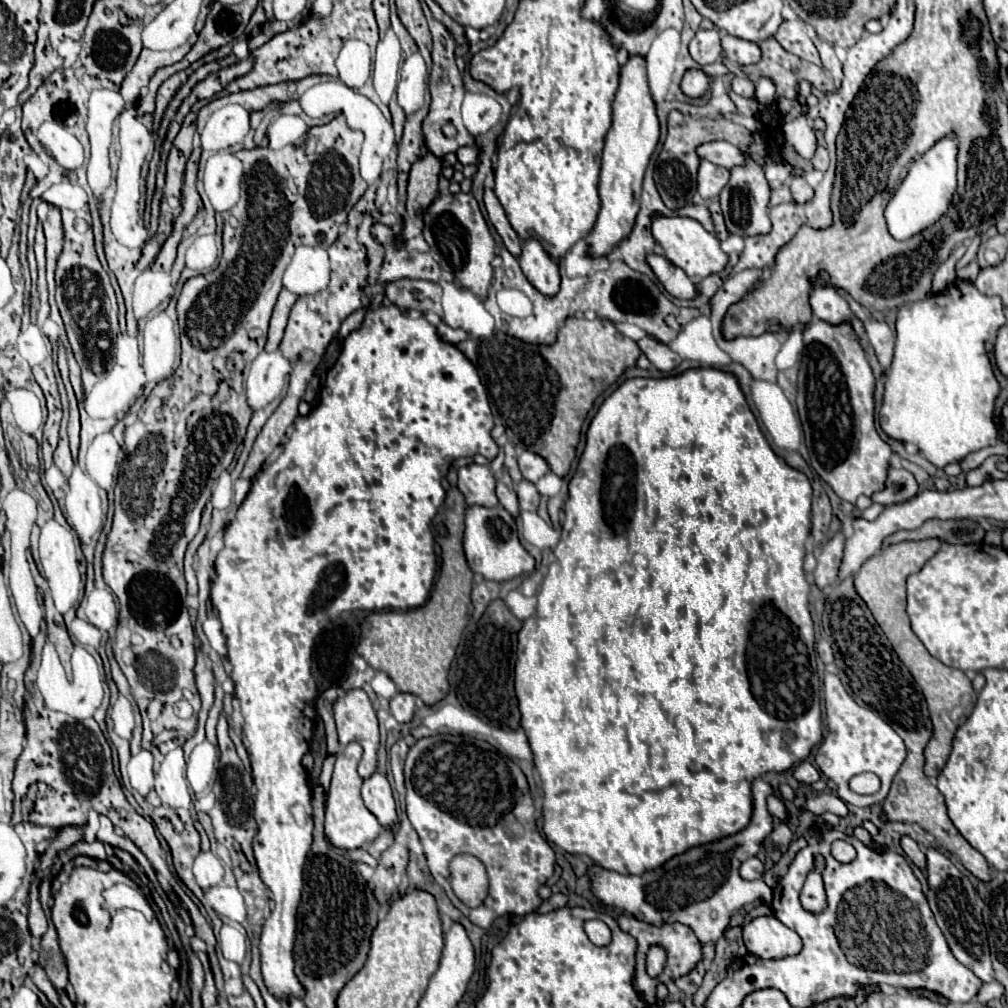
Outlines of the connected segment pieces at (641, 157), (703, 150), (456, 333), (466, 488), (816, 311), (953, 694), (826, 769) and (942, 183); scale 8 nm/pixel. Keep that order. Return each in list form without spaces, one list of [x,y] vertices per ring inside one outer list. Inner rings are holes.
[[[630,56],[620,72],[620,86],[612,102],[612,128],[606,134],[606,146],[602,154],[602,172],[598,194],[602,208],[596,220],[596,226],[586,236],[588,252],[592,256],[606,256],[614,244],[624,240],[634,226],[634,216],[640,208],[642,178],[648,166],[648,160],[660,138],[660,122],[656,116],[656,106],[652,100],[646,60],[642,56]]]
[[[706,142],[706,144],[700,144],[696,148],[696,154],[698,154],[698,158],[710,160],[710,162],[714,162],[718,166],[724,166],[724,168],[740,166],[740,164],[746,162],[746,156],[740,152],[740,148],[730,144],[730,142]]]
[[[440,322],[438,324],[438,336],[444,342],[456,346],[456,344],[460,344],[460,342],[464,342],[468,338],[468,332],[466,330],[460,330],[460,328],[450,328],[446,322]]]
[[[468,464],[458,470],[458,490],[462,492],[468,506],[498,506],[498,498],[494,494],[494,476],[488,466]]]
[[[810,278],[810,284],[812,284],[812,290],[810,290],[810,296],[808,296],[808,304],[810,304],[812,316],[826,320],[830,324],[840,324],[840,322],[848,320],[848,322],[852,322],[854,330],[862,338],[864,336],[862,322],[852,314],[846,300],[842,296],[838,296],[836,290],[820,284],[818,278]]]
[[[942,538],[890,544],[878,556],[872,556],[870,560],[866,560],[866,564],[862,564],[862,568],[854,576],[854,588],[856,588],[858,596],[870,608],[874,620],[878,622],[878,626],[890,640],[898,658],[904,662],[904,666],[914,676],[916,684],[920,686],[920,690],[928,702],[934,734],[924,750],[924,758],[926,758],[924,772],[930,778],[936,778],[940,774],[940,770],[944,768],[950,748],[952,748],[954,732],[960,724],[966,722],[966,718],[970,716],[970,712],[976,704],[976,692],[972,688],[970,678],[962,670],[944,666],[940,660],[930,656],[926,652],[924,644],[918,640],[918,636],[914,636],[914,632],[910,628],[910,620],[906,616],[906,578],[910,574],[918,572],[922,568],[922,564],[926,564],[926,560],[930,560],[940,550],[942,544],[944,544]]]
[[[834,674],[824,676],[824,702],[826,702],[826,724],[828,724],[828,736],[818,748],[816,754],[816,764],[824,776],[828,776],[832,782],[838,786],[838,796],[854,806],[872,806],[872,804],[882,804],[884,798],[888,796],[890,784],[902,766],[906,758],[906,748],[902,738],[872,710],[862,708],[854,702],[854,698],[844,690],[842,682]],[[862,772],[874,772],[882,780],[880,792],[872,796],[860,796],[854,794],[848,788],[848,780],[854,774]]]
[[[948,134],[940,138],[918,162],[914,162],[908,170],[908,176],[894,192],[892,200],[886,206],[884,218],[888,224],[888,232],[896,240],[908,240],[930,228],[938,222],[952,206],[952,196],[958,188],[956,182],[956,158],[958,158],[958,138],[956,134]]]

